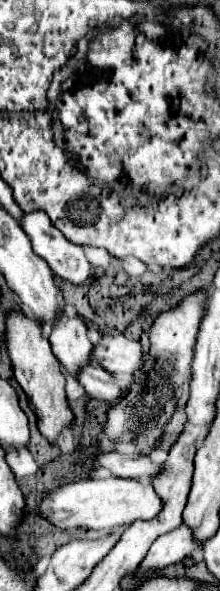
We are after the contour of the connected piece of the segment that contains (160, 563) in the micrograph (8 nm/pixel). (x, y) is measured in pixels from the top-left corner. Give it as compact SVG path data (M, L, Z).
M181 524L179 528L175 528L173 532L169 534L163 534L159 536L153 546L149 548L145 560L141 562L137 574L141 572L151 572L151 570L161 570L165 566L171 566L171 564L177 564L181 562L183 558L191 556L191 552L197 548L199 544L193 540L191 536L191 530Z

